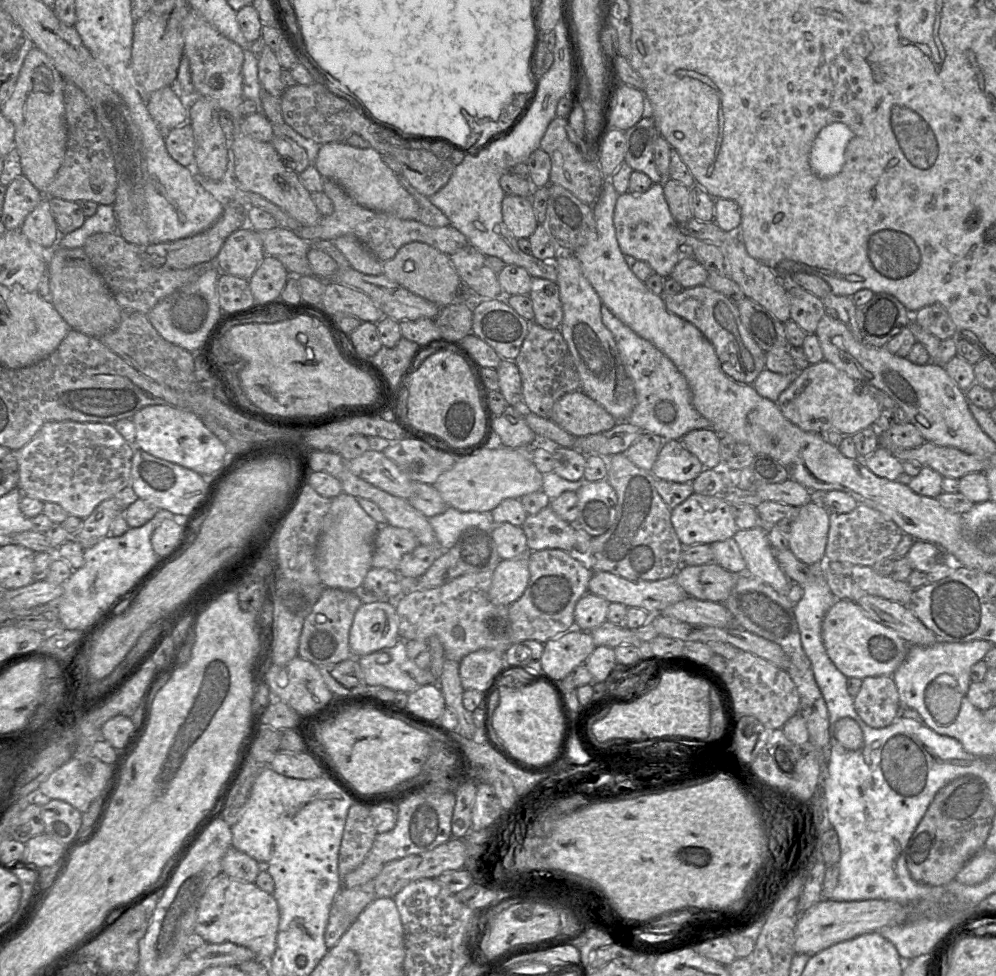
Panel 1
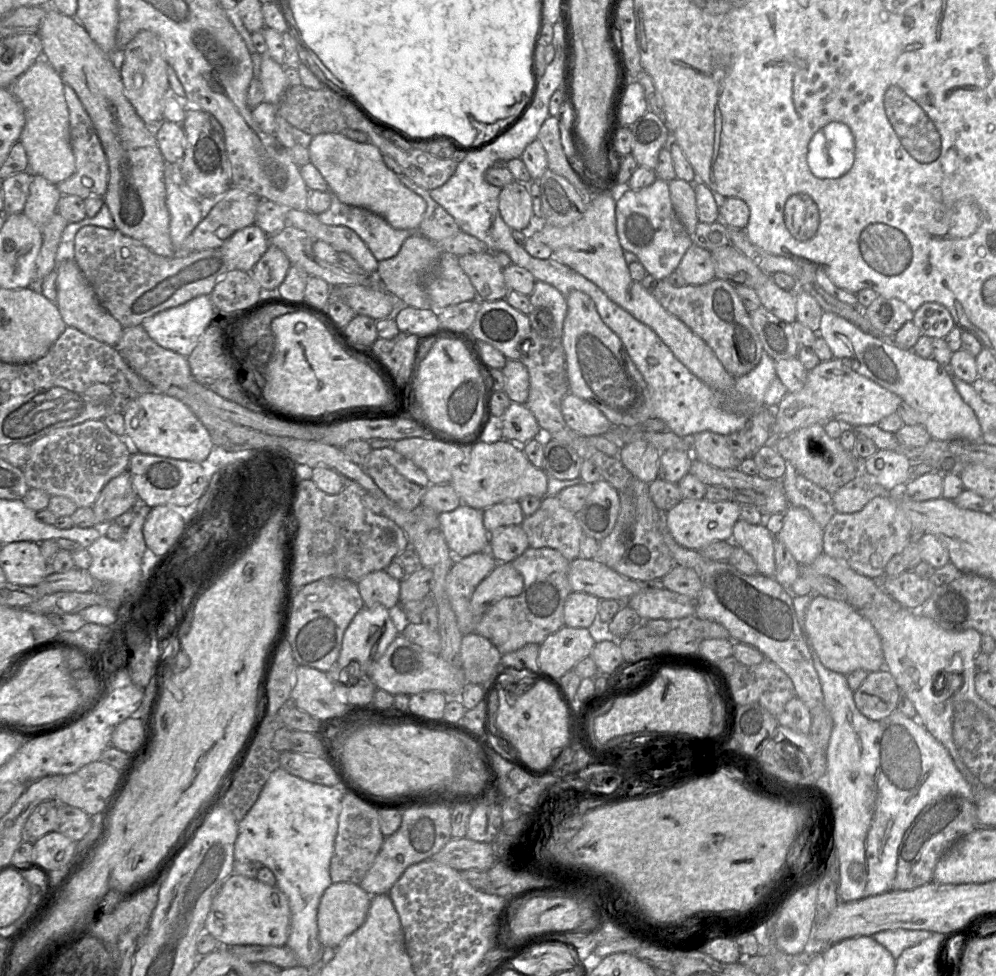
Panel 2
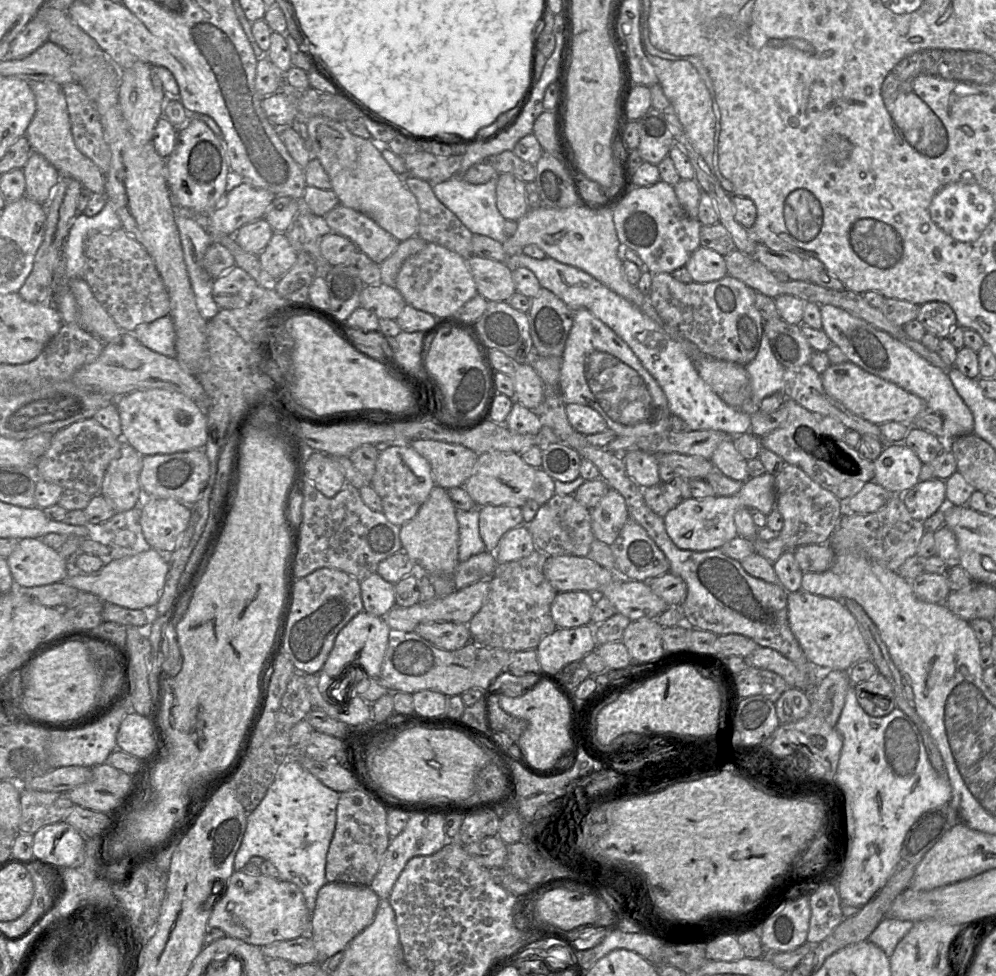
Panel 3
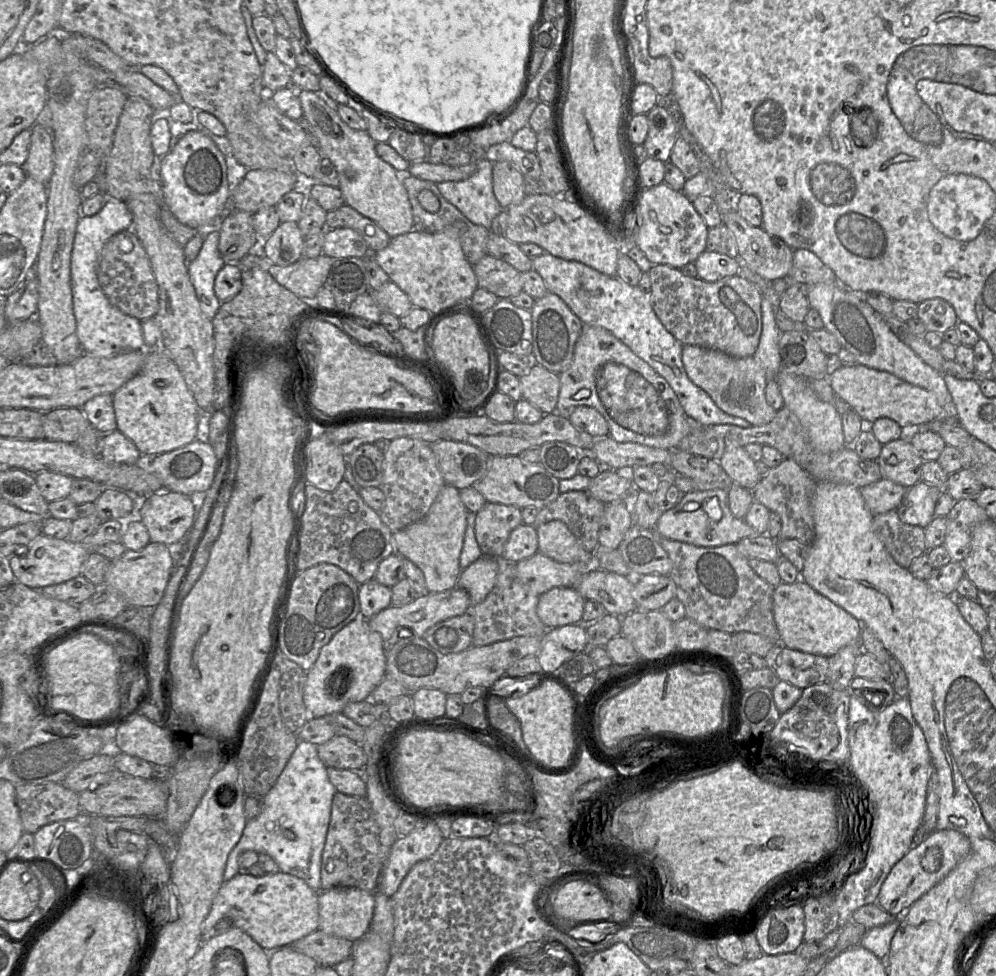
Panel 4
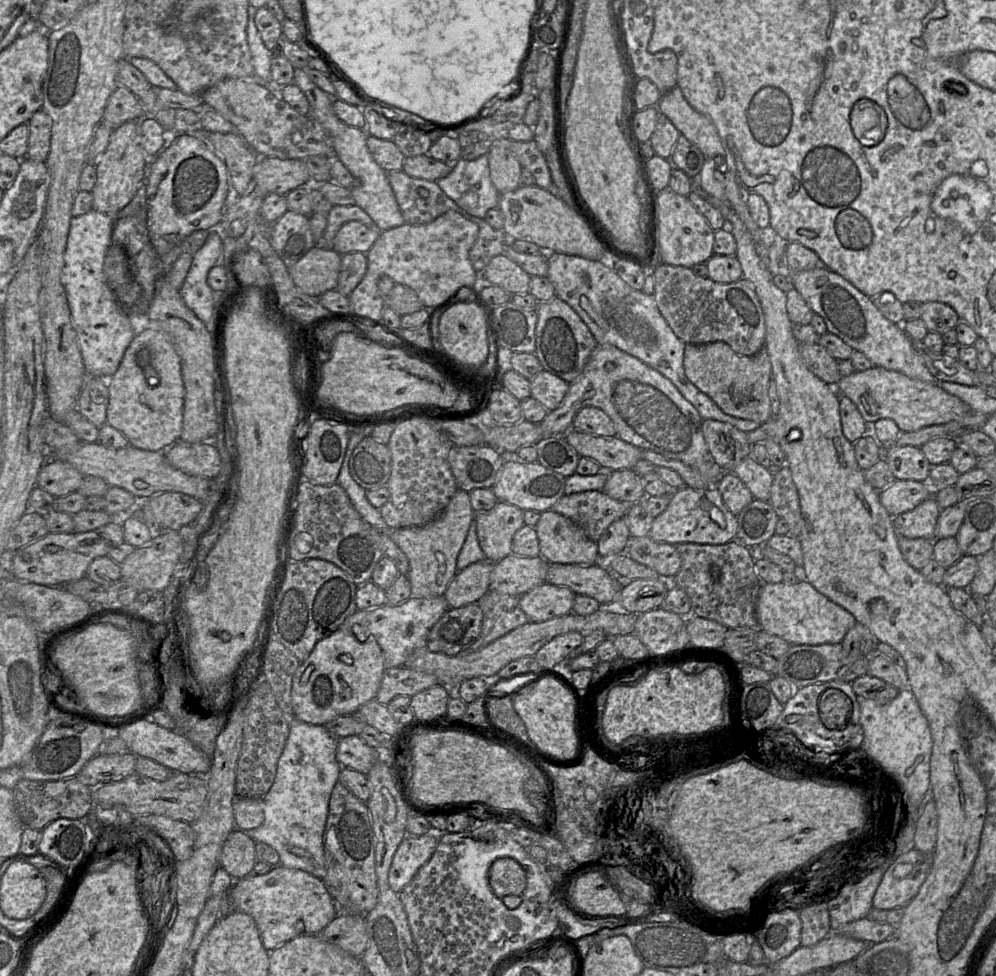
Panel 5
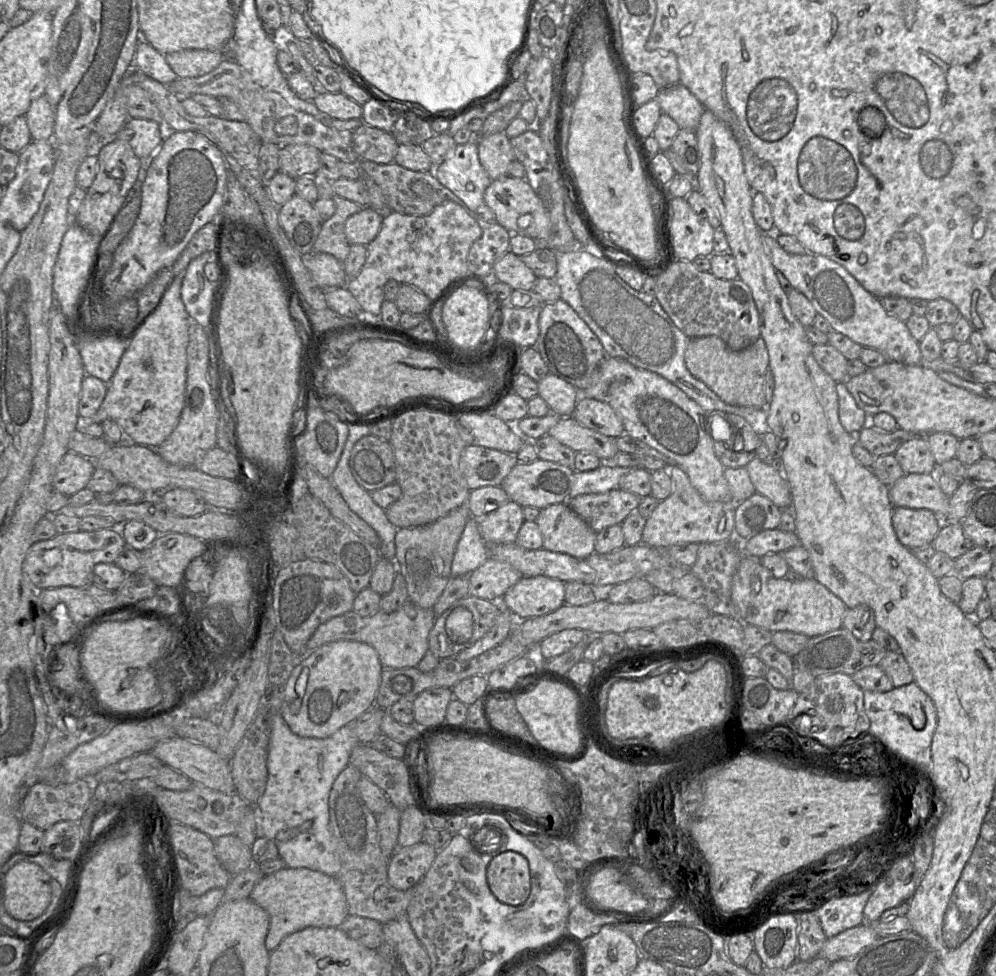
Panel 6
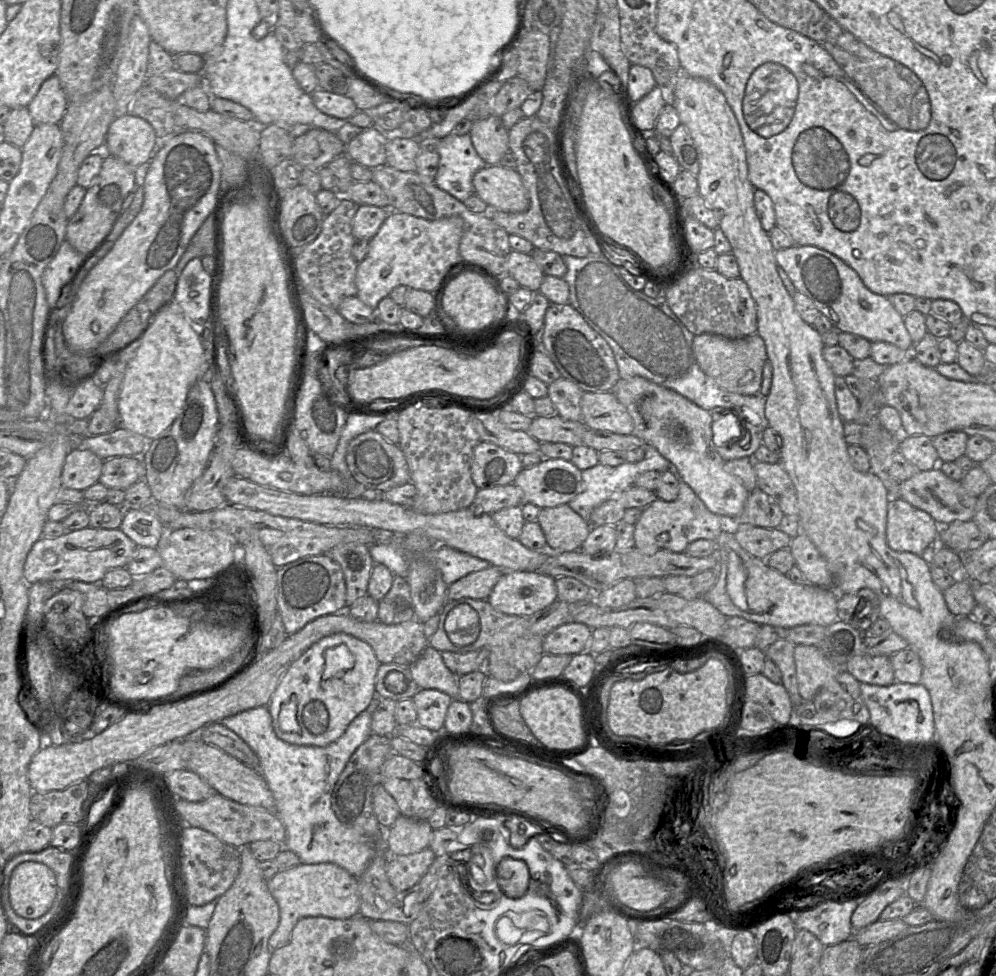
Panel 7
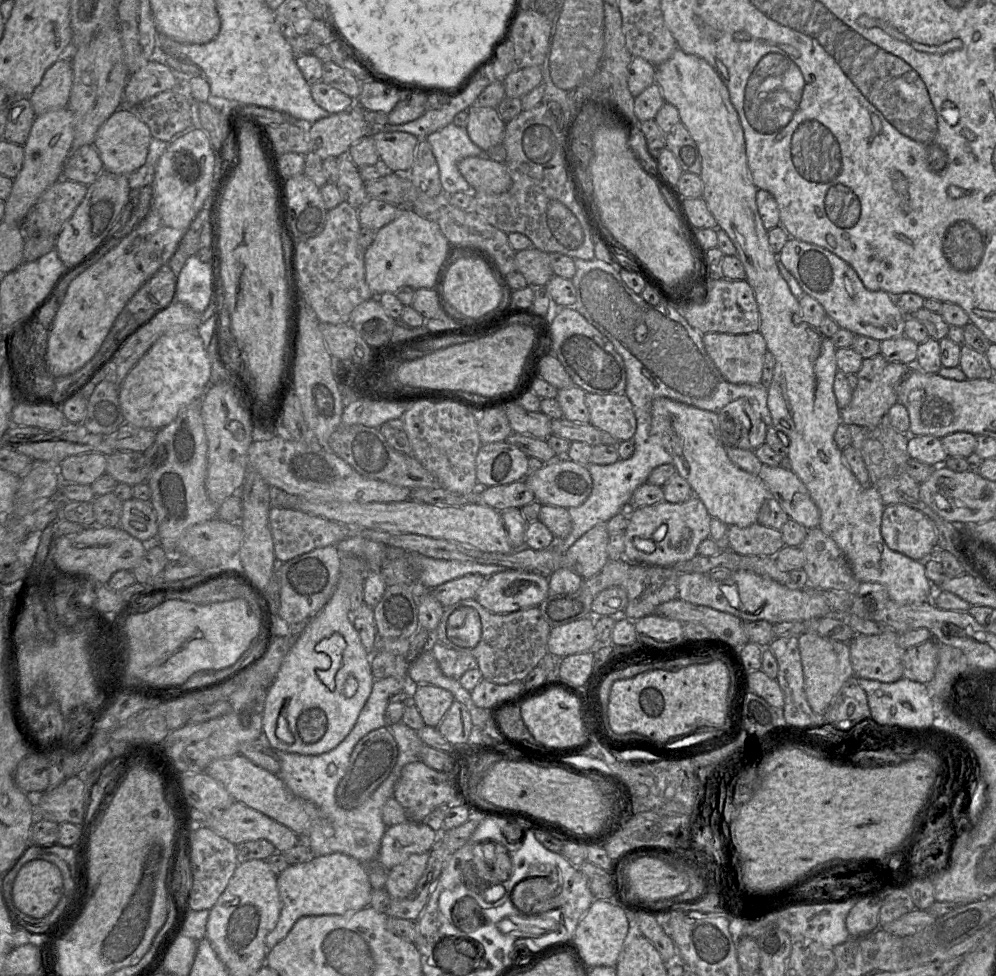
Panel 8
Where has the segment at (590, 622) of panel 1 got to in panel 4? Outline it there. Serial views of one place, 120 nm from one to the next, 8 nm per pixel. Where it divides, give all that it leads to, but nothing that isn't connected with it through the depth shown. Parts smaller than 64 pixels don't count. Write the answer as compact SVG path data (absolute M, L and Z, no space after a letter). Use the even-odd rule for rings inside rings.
M554 587L539 595L537 615L548 629L581 623L585 601L574 587Z

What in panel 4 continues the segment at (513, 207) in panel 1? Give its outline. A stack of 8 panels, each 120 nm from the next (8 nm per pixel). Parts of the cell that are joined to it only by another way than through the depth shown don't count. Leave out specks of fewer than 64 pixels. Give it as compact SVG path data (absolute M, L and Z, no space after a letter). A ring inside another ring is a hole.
M495 161L492 169L493 191L503 209L520 204L525 198L524 176L511 163Z

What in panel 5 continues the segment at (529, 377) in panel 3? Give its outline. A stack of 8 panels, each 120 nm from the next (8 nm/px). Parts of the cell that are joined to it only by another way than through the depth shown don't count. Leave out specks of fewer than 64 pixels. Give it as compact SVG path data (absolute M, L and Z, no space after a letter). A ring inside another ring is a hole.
M545 370L536 374L529 381L531 397L547 411L557 409L569 389L569 383Z

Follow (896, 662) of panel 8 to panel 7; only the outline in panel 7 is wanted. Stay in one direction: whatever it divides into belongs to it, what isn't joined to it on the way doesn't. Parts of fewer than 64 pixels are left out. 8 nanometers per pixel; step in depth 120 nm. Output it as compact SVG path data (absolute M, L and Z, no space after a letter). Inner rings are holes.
M854 656L845 664L844 669L860 683L888 686L895 682L889 656Z

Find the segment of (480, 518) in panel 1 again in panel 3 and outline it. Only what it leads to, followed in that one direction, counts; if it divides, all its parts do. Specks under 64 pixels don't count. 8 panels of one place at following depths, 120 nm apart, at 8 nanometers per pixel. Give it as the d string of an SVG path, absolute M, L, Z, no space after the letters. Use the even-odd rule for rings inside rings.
M476 507L469 511L456 509L456 518L459 525L459 562L464 562L471 556L486 550L479 533L479 508Z

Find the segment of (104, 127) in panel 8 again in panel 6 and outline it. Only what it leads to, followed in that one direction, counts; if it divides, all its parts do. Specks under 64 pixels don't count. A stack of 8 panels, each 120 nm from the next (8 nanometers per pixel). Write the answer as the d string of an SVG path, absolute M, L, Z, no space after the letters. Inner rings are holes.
M128 118L120 133L115 137L128 142L139 159L150 155L163 139L158 123L140 118Z

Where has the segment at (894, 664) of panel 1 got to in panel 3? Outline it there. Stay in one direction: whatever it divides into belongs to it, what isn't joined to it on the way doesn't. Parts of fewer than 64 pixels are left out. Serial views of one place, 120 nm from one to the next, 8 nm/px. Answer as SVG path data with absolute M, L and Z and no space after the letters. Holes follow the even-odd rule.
M799 590L787 595L788 623L806 658L822 672L849 671L859 661L871 659L871 652L852 613L837 599Z

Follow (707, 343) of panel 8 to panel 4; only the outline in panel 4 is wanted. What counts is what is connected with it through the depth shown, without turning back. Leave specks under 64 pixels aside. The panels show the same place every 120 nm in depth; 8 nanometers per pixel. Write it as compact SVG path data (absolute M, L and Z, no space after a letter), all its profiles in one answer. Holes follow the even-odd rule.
M683 345L682 362L689 379L708 393L725 413L743 418L751 426L763 426L774 419L777 411L768 404L765 396L768 376L753 356L738 358L718 350Z

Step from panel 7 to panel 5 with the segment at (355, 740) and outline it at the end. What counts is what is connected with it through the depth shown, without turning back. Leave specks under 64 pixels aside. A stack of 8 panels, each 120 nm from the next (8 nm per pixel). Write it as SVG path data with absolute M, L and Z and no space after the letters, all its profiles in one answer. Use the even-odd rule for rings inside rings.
M290 720L289 736L277 762L274 782L263 797L264 822L256 829L244 831L254 841L274 848L282 866L306 871L319 879L326 875L323 834L330 795L342 768L336 759L339 739L324 725Z

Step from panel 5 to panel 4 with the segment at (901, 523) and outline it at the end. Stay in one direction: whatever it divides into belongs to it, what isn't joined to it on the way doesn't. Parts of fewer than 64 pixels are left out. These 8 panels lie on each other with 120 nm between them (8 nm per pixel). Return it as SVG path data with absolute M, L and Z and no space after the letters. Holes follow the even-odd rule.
M920 481L908 488L900 506L899 519L910 525L925 528L934 519L934 511L944 489Z

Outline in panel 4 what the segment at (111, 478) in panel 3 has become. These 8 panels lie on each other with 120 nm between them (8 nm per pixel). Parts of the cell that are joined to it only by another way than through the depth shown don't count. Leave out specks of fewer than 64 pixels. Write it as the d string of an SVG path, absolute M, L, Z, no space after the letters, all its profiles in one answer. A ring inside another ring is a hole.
M118 431L101 433L100 457L105 462L137 464L143 462L143 456L134 443Z

